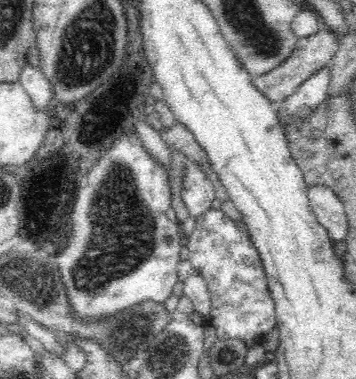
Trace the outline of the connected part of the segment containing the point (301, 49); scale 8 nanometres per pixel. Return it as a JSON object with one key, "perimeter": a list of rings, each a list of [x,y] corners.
{"perimeter":[[[323,29],[308,37],[300,37],[296,43],[296,50],[286,61],[282,61],[276,69],[268,71],[264,75],[256,75],[252,77],[252,83],[254,87],[268,99],[268,102],[277,106],[277,104],[284,102],[290,95],[300,87],[312,73],[320,71],[322,67],[330,65],[332,57],[334,57],[338,51],[338,43],[340,39],[336,37],[334,31],[330,29]]]}

